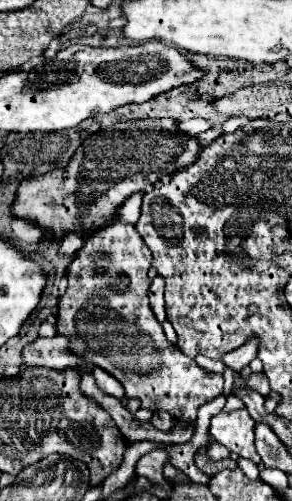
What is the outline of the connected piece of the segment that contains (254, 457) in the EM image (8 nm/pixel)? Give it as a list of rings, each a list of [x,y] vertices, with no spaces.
[[[247,409],[231,411],[231,413],[219,413],[211,419],[211,435],[217,443],[225,445],[231,453],[237,453],[239,457],[251,459],[253,463],[259,463],[259,455],[253,447],[255,439],[255,421],[247,413]]]

